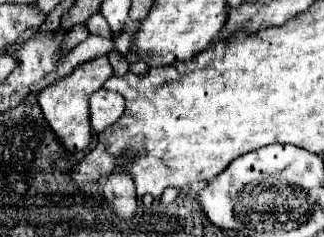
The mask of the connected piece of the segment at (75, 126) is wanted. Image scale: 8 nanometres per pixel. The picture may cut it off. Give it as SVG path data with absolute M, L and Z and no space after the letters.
M99 56L97 60L89 60L85 64L79 64L71 74L67 74L63 80L53 82L51 86L43 88L37 96L39 106L43 108L43 114L63 146L71 152L85 150L91 142L91 116L89 116L89 96L103 88L103 84L113 76L113 68L107 60L107 56Z

